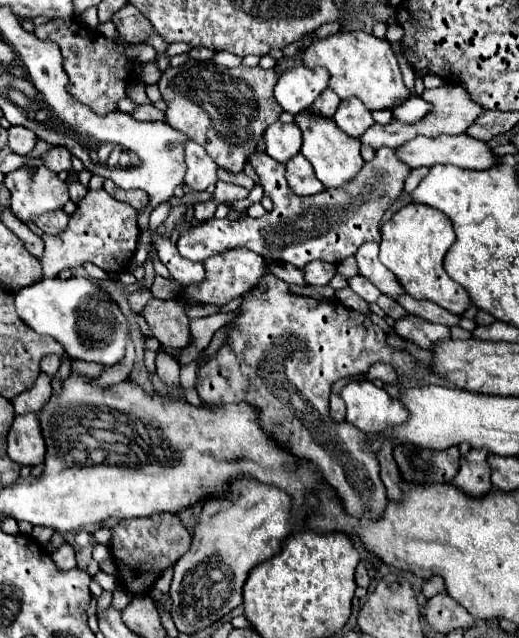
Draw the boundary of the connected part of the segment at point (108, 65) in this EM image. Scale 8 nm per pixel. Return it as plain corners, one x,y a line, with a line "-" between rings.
55,19
47,21
33,31
39,39
55,41
63,53
63,69
69,75
69,93
83,105
91,107
97,115
107,115
115,111
115,103
125,97
125,89
131,81
129,71
125,69
127,59
119,53
115,41
103,37
101,33
93,33
83,27
77,19

